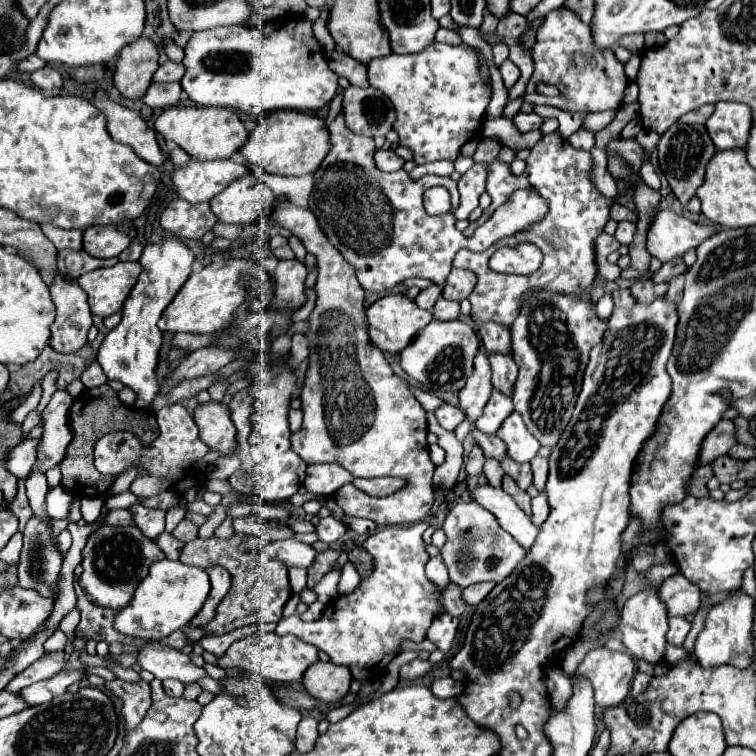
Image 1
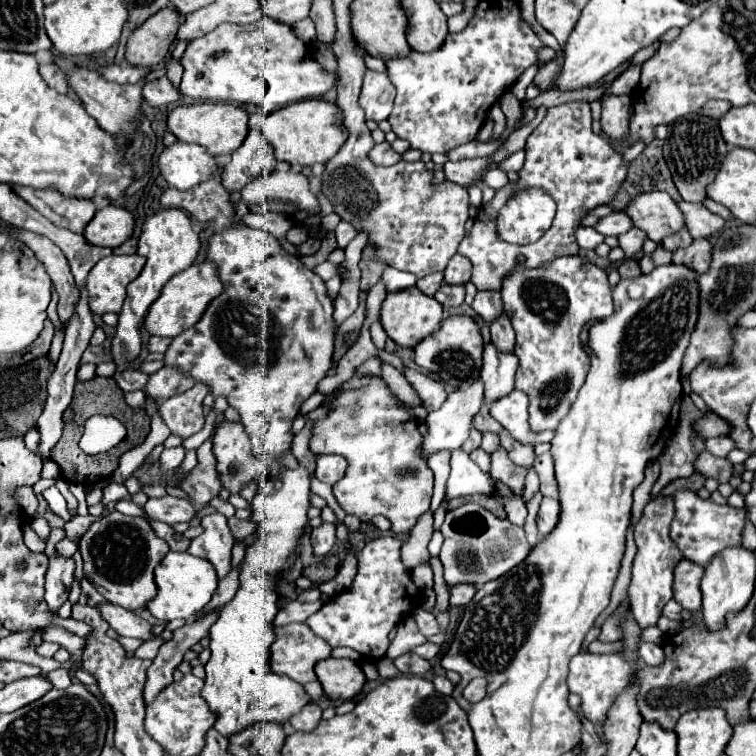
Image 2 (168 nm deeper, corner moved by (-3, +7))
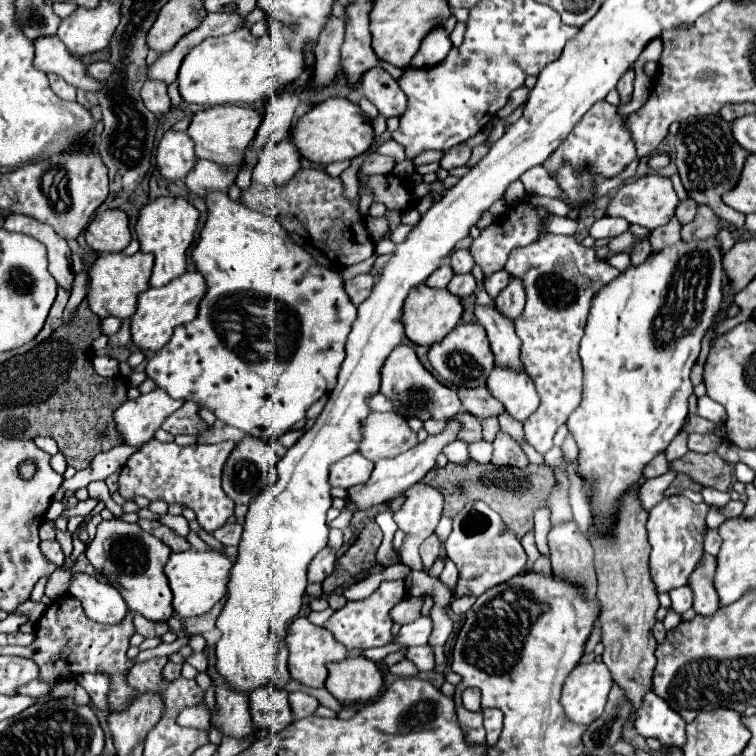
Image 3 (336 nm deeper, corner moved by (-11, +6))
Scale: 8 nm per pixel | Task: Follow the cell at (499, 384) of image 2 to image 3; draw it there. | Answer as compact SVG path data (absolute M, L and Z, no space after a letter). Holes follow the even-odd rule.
M475 304L475 318L487 330L491 350L495 354L495 364L521 368L519 364L519 338L511 318L503 316L495 306Z

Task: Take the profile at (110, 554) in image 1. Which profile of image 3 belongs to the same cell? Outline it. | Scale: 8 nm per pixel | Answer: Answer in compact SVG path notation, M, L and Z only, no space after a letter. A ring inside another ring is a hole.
M119 518L103 520L97 526L97 536L87 546L85 554L97 572L107 576L111 582L117 580L117 586L121 586L119 592L131 610L153 622L167 622L173 616L173 594L163 574L163 566L167 564L171 550L159 538L141 530L137 524L127 524Z

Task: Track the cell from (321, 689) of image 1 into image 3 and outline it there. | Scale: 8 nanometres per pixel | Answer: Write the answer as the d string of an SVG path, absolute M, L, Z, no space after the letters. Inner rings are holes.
M357 656L327 664L329 678L325 688L345 706L373 700L383 688L383 674L375 662Z

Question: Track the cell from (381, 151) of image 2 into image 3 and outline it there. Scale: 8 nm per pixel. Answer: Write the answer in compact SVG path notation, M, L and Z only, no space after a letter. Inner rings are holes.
M371 152L367 154L365 162L361 164L359 172L365 174L365 176L373 176L373 174L389 174L393 170L395 162L389 158L389 156L381 156L377 152Z

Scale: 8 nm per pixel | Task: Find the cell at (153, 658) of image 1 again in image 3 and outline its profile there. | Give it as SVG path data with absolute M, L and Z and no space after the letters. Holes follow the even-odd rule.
M75 570L71 574L69 592L81 602L87 618L101 624L115 624L123 620L127 612L127 604L119 590L97 576Z

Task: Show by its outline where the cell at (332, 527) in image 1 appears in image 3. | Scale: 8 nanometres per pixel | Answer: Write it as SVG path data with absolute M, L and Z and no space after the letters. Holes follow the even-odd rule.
M327 546L327 548L323 548L317 556L315 556L315 560L309 564L309 582L313 584L313 582L323 582L331 572L333 572L333 566L335 566L335 560L337 560L337 556L335 556L335 552Z

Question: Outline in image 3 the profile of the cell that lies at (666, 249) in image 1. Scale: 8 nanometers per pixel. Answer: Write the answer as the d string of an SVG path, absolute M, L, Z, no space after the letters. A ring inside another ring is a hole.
M651 174L651 176L641 176L635 182L623 184L623 188L619 188L615 198L609 202L605 216L619 216L619 218L625 218L629 224L639 224L647 230L653 230L669 222L669 218L675 214L677 202L679 200L671 180L659 174Z

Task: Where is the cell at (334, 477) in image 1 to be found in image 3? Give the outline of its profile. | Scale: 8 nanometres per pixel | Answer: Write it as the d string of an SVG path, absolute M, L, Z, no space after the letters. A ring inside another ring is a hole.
M355 452L351 456L341 458L329 468L329 482L347 490L355 484L363 484L371 476L373 468L375 464L371 460L367 460L361 452Z

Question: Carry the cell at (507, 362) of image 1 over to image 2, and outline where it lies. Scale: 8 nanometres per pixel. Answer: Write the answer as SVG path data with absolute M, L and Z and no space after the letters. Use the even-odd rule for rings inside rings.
M503 315L495 323L491 323L491 343L501 353L513 353L513 347L515 347L515 331L513 331L511 321L507 319L507 315Z

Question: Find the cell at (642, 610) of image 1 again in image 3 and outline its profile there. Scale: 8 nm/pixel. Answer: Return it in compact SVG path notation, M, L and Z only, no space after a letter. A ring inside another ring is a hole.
M681 494L663 498L653 510L649 510L647 532L649 532L649 544L653 548L653 552L651 552L651 578L657 584L657 592L669 592L671 588L687 584L689 574L693 572L699 558L703 556L703 536L705 536L705 530L707 530L707 526L705 526L707 512L709 512L709 506L705 502L693 504L689 498L685 498Z

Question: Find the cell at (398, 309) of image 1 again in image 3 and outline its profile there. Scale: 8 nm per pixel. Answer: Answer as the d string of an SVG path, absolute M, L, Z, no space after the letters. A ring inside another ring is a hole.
M421 284L419 288L413 288L409 292L403 306L403 324L407 324L405 334L411 342L419 346L433 346L441 342L461 322L461 314L463 314L463 304L459 296L451 294L447 288L435 290L429 288L427 284Z

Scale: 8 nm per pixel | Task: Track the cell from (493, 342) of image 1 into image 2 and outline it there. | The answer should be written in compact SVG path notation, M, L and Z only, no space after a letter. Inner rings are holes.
M479 291L473 305L475 313L487 321L487 323L493 323L497 317L503 315L503 301L501 301L501 295L499 293L487 293L487 291Z

